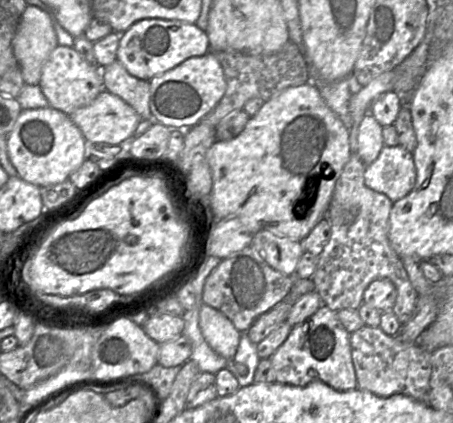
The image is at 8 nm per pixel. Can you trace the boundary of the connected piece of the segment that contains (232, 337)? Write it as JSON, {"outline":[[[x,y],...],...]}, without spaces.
{"outline":[[[202,303],[199,311],[199,327],[207,344],[220,356],[234,357],[242,333],[221,312]]]}

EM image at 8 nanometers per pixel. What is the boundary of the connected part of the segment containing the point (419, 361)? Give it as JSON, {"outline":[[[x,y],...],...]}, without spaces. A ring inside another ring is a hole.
{"outline":[[[363,326],[350,333],[350,345],[357,388],[381,397],[404,394],[428,404],[431,376],[430,352],[416,343],[405,342],[397,336],[387,335],[380,327],[369,326]]]}

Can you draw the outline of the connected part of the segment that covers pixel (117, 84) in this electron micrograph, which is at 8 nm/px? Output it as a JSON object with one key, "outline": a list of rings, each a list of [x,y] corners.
{"outline":[[[117,60],[101,70],[104,90],[124,100],[139,114],[142,120],[152,119],[149,107],[149,81],[130,75]]]}

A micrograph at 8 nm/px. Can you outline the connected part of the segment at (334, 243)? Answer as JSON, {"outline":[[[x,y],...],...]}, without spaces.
{"outline":[[[352,154],[336,182],[330,208],[353,207],[356,209],[356,218],[351,225],[331,224],[331,237],[318,256],[318,264],[311,278],[314,291],[319,294],[322,304],[333,311],[357,310],[363,303],[367,286],[374,280],[388,278],[397,290],[392,311],[398,321],[404,324],[411,318],[419,295],[409,280],[402,259],[388,239],[389,214],[393,202],[386,195],[365,185],[364,172],[365,164],[357,154]]]}

